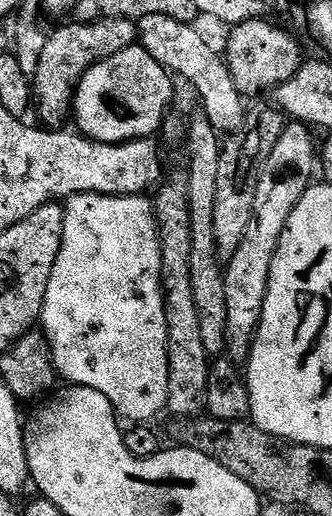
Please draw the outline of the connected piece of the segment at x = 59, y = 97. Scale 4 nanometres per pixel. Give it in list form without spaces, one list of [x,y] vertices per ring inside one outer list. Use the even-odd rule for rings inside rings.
[[[98,18],[92,24],[67,24],[48,35],[41,60],[33,79],[33,100],[39,116],[51,130],[59,130],[68,123],[73,112],[75,86],[82,76],[97,62],[121,54],[121,50],[136,47],[139,31],[136,21],[121,18]]]

